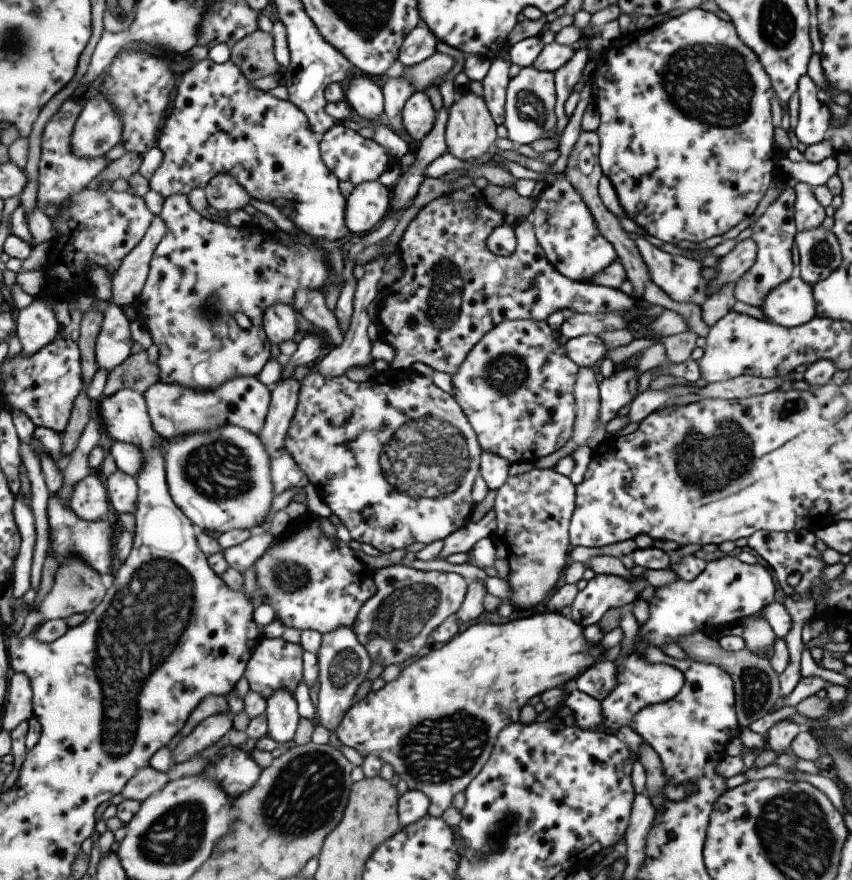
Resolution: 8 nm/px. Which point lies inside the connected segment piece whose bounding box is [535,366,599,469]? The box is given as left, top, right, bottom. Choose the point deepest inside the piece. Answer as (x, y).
(586, 396)

